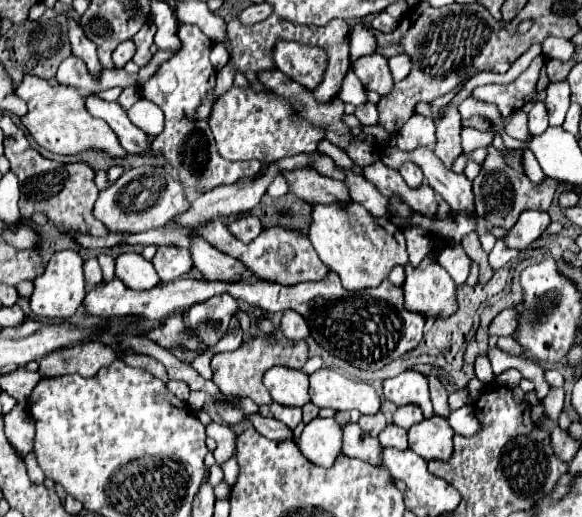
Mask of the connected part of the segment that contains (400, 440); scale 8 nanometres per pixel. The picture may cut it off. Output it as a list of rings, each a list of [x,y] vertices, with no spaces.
[[[388,424],[386,430],[378,436],[380,444],[384,448],[396,448],[396,450],[408,450],[408,432],[404,428]]]

